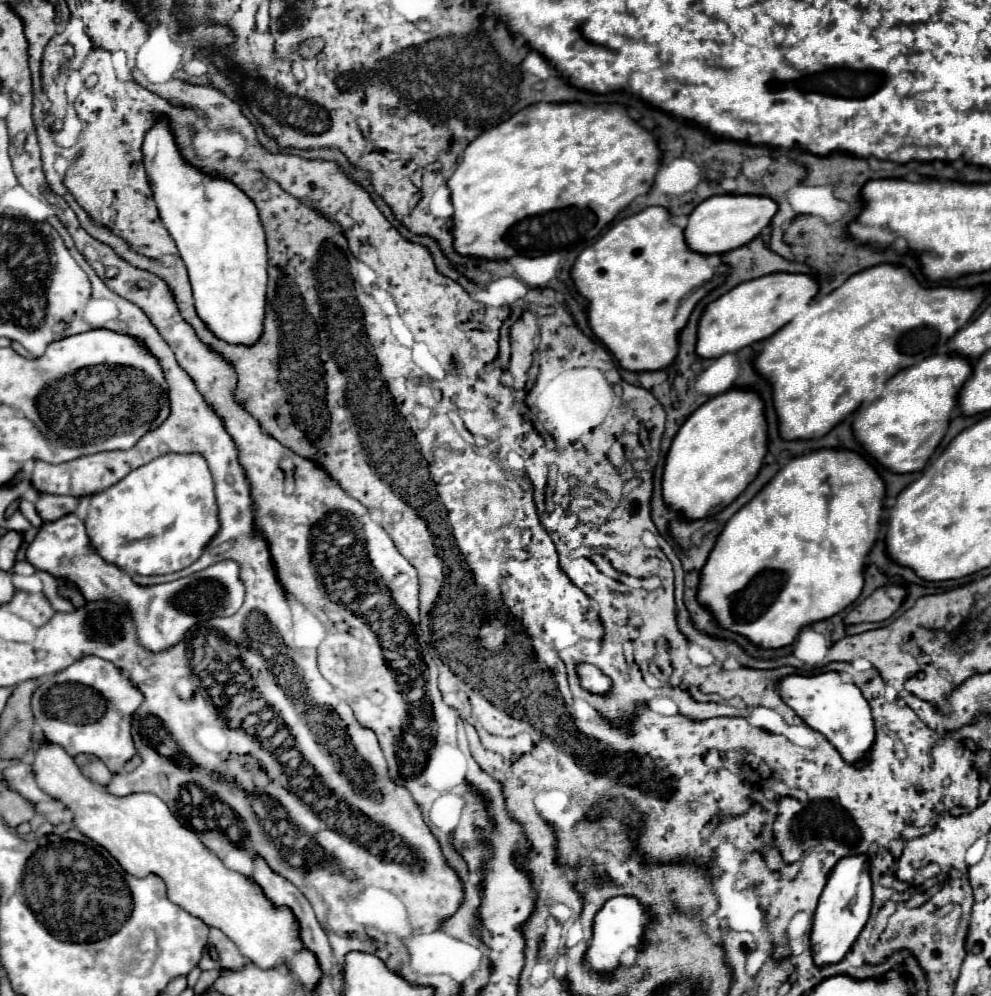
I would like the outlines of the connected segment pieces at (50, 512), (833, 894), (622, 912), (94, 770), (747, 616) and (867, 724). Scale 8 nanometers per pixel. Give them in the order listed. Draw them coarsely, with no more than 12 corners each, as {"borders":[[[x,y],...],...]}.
{"borders":[[[40,494],[36,512],[44,522],[72,514],[80,504],[74,496]],[[868,858],[840,860],[820,896],[810,946],[838,964],[872,908]],[[612,898],[594,918],[586,962],[614,970],[638,948],[648,916],[636,898]],[[78,754],[74,762],[92,782],[106,786],[112,772],[96,756]],[[792,458],[718,536],[698,600],[764,648],[862,592],[886,484]],[[838,672],[788,674],[778,694],[846,762],[874,742],[870,706]]]}

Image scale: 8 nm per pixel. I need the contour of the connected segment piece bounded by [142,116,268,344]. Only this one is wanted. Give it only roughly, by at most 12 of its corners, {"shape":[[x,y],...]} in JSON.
{"shape":[[166,116],[146,174],[198,316],[262,334],[264,228],[234,182],[182,156]]}

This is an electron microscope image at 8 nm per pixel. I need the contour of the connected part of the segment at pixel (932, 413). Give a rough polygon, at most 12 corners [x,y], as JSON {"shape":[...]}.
{"shape":[[930,356],[864,402],[854,436],[892,472],[924,470],[974,370]]}

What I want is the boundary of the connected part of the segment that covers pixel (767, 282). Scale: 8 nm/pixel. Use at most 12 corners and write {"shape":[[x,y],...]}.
{"shape":[[774,272],[706,306],[698,356],[770,338],[806,312],[820,282]]}

